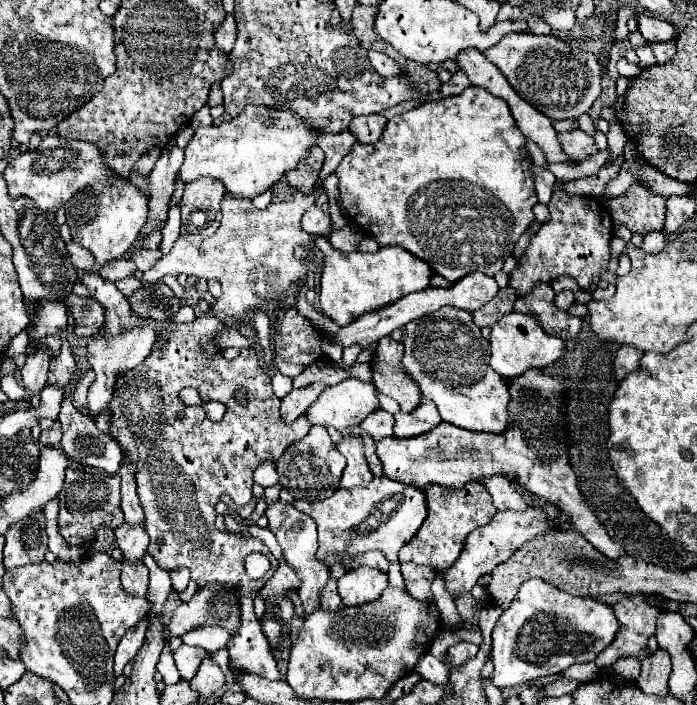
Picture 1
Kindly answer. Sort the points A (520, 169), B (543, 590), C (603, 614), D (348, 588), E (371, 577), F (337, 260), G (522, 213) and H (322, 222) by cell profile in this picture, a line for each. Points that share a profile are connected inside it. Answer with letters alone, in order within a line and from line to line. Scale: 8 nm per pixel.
A G
B C
D E
F
H

